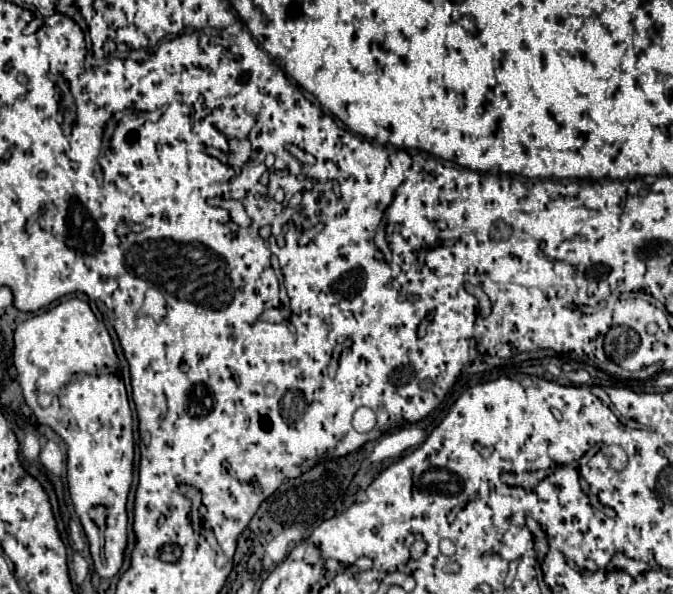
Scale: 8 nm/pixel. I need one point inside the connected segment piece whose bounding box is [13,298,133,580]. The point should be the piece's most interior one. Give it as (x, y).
(66, 349)

